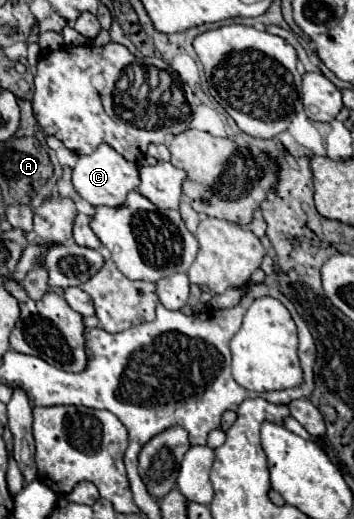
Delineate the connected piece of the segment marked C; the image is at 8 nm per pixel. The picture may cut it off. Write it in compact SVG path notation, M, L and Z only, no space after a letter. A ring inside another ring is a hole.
M99 145L91 155L79 157L77 165L73 167L73 187L79 193L81 199L91 203L93 207L105 205L105 207L119 207L123 205L123 199L129 191L137 189L139 185L139 171L135 163L123 159L113 147Z

